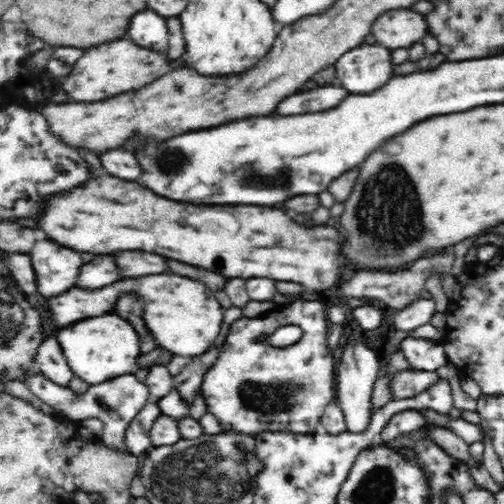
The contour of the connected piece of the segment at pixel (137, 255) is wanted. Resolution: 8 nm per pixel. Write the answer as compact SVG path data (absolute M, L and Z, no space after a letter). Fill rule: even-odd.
M144 251L120 252L114 262L122 276L146 276L146 272L166 273L168 258Z

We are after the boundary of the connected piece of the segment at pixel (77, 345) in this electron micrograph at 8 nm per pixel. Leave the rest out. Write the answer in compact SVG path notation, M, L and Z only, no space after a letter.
M110 310L102 316L92 316L66 326L56 334L71 371L88 385L98 385L123 374L132 374L138 366L138 336L134 336L134 328L130 328L130 324L116 314Z

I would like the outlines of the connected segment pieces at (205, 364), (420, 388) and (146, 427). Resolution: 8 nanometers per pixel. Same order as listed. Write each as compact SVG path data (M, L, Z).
M212 346L206 352L189 358L181 372L175 376L176 389L182 399L188 400L188 404L192 403L198 390L201 390L205 374L214 364L220 351L221 346Z
M404 369L393 376L394 399L410 399L436 386L441 377L436 370Z
M151 399L130 422L125 434L125 443L133 456L138 457L152 446L149 433L161 415L158 401Z

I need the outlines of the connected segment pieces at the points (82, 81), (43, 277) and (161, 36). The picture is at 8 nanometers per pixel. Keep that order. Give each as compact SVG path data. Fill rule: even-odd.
M116 40L110 44L100 44L84 52L84 56L74 64L72 72L66 76L66 94L69 102L98 102L112 98L114 94L124 94L130 90L138 90L152 80L160 78L170 70L166 62L166 54L138 48L130 40Z
M48 240L36 242L30 258L38 278L36 291L46 299L70 290L78 278L80 266L84 264L78 252Z
M150 10L140 12L130 22L128 38L136 44L146 44L146 48L168 48L166 20Z

